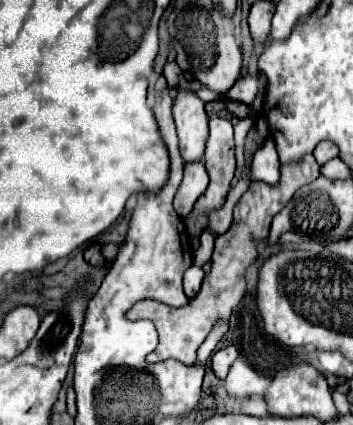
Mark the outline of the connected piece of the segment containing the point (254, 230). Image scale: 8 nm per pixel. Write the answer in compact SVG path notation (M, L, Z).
M309 153L301 161L281 165L281 181L277 185L253 181L235 207L231 229L223 235L217 235L217 239L215 239L215 251L213 251L213 259L211 259L213 267L211 267L211 273L205 277L203 287L197 293L197 297L193 297L189 301L189 305L179 307L179 309L169 307L161 301L153 301L153 299L143 299L143 301L135 303L135 307L131 307L131 311L129 311L131 317L151 319L159 331L159 345L153 353L147 355L149 363L157 363L157 361L165 361L165 359L179 359L185 365L191 365L195 361L197 349L201 347L201 343L205 341L205 337L209 335L209 331L213 329L217 319L229 319L233 307L237 307L237 303L241 301L241 297L245 293L243 273L257 257L257 249L255 249L257 241L267 239L273 215L277 215L287 205L287 201L293 197L293 193L299 187L307 185L309 181L313 181L317 177L319 177L319 163Z

